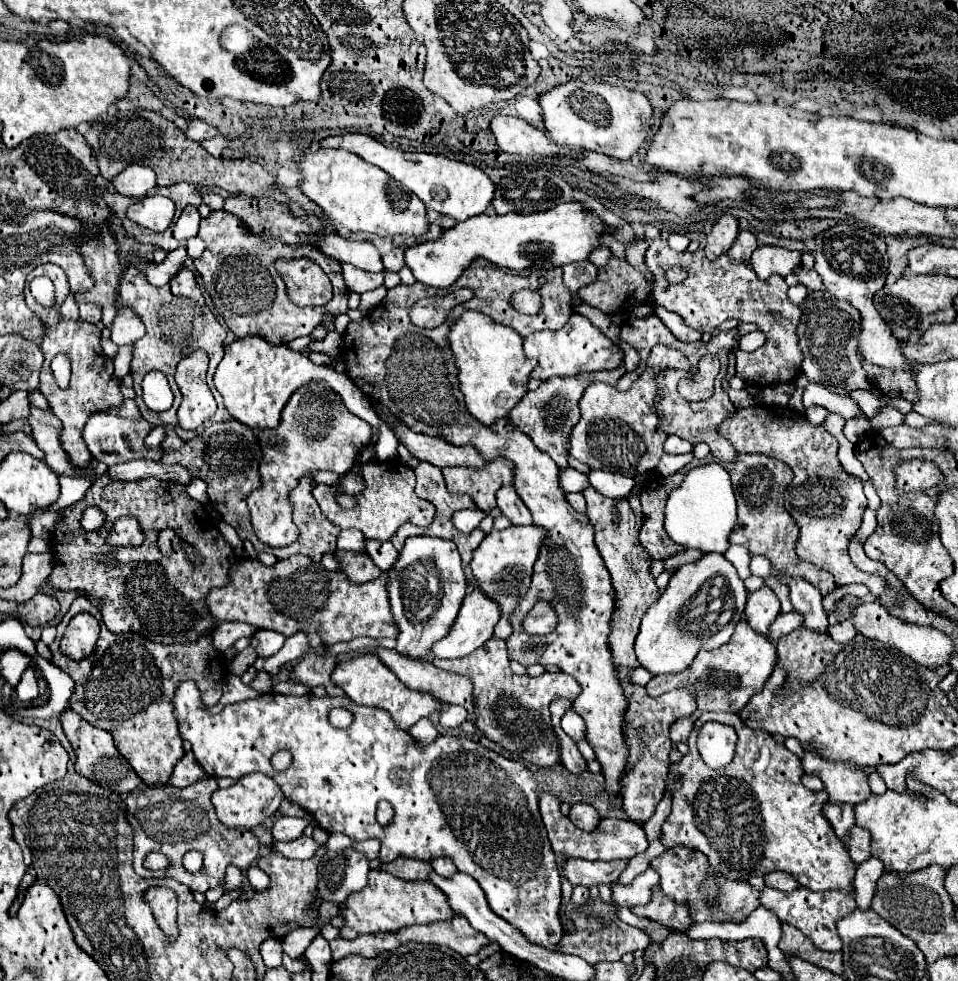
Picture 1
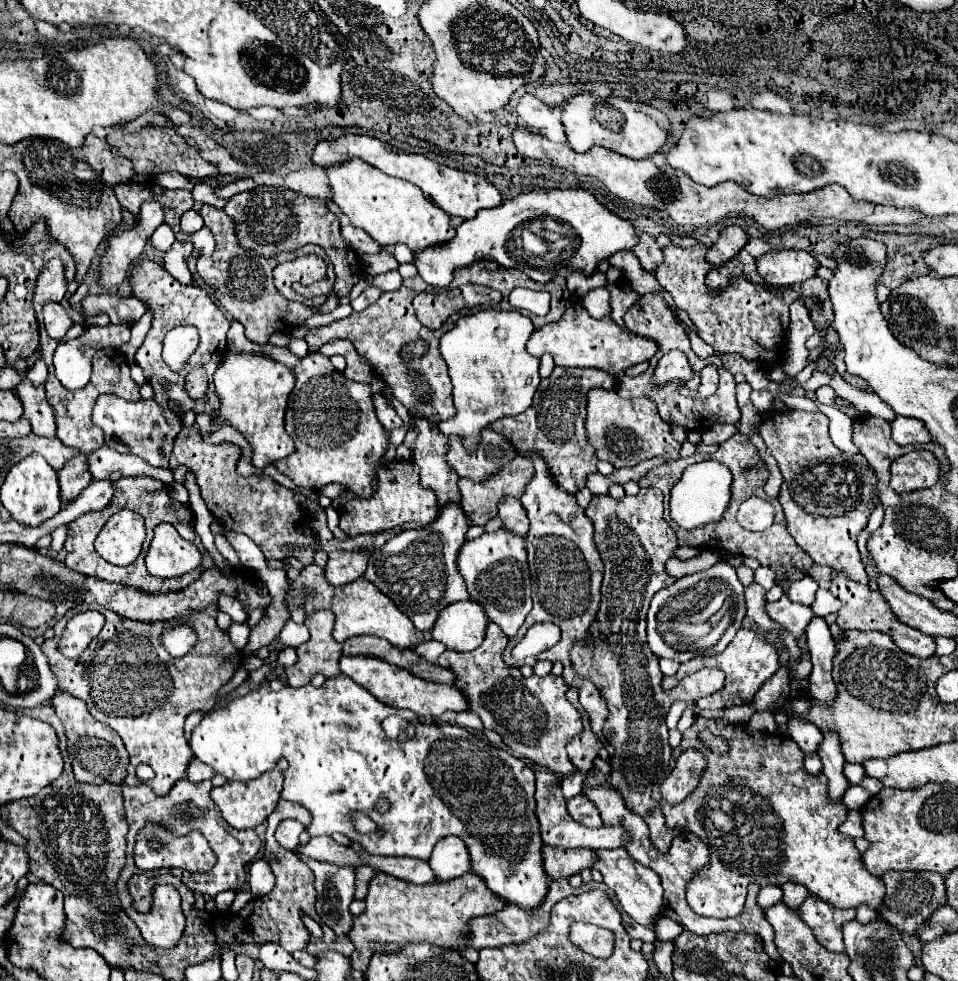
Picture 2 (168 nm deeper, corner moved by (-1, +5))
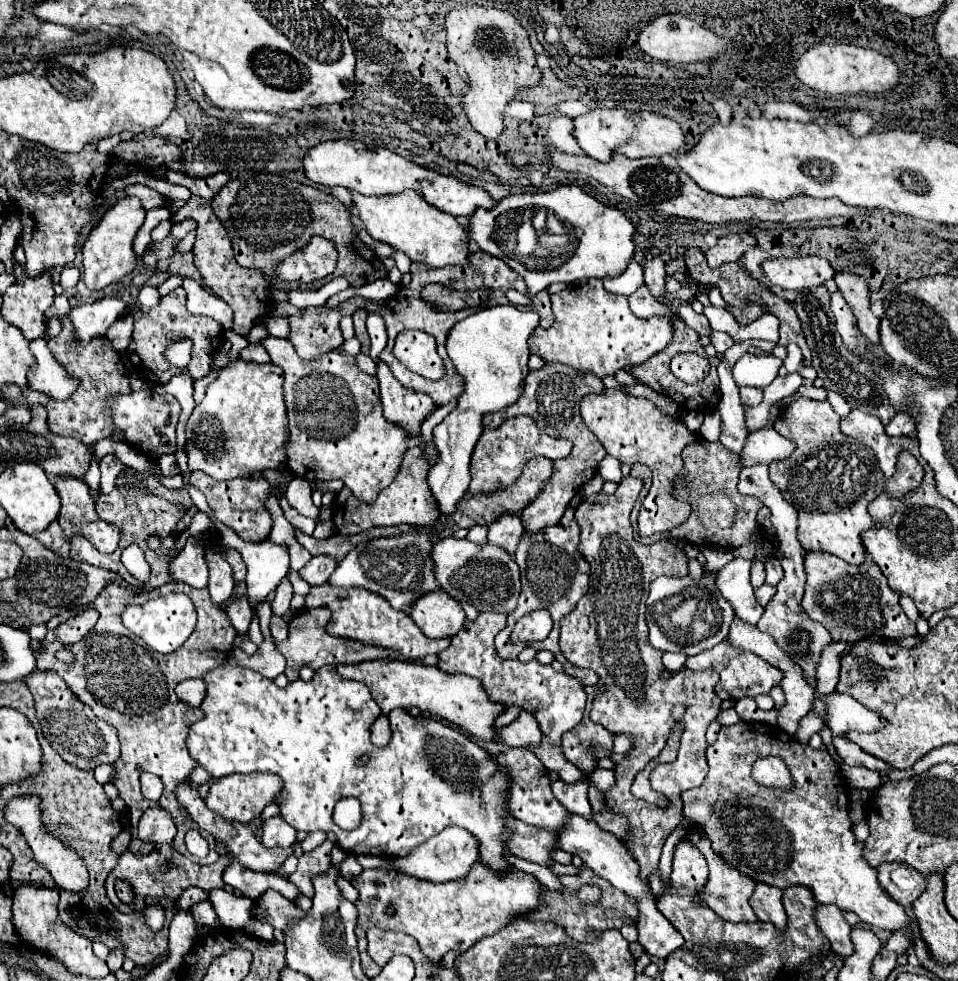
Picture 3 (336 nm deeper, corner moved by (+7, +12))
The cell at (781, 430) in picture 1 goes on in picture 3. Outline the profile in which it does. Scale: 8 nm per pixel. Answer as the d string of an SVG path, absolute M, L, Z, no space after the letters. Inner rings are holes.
M796 399L780 411L774 429L796 443L794 455L784 459L784 463L770 465L770 479L780 487L784 499L798 509L798 539L802 547L806 551L832 553L852 565L864 563L866 549L860 535L874 527L868 503L884 489L898 499L920 487L924 471L916 457L902 451L897 457L896 475L884 477L874 451L840 431L840 417L828 401Z

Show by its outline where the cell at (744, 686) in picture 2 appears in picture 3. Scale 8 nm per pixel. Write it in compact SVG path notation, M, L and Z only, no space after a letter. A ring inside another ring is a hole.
M728 641L720 643L720 647L712 647L700 655L694 655L686 661L688 669L714 669L720 675L720 683L716 685L716 693L720 695L720 699L730 699L730 701L738 701L742 697L754 697L758 693L768 695L772 687L780 685L782 681L782 671L778 671L776 667L772 667L770 663L766 663L764 659L760 659L754 653L748 651L740 651L738 647L728 645Z

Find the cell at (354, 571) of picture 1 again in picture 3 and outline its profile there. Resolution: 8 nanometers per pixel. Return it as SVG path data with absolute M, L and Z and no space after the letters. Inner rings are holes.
M312 557L300 571L298 575L310 583L310 585L322 585L328 581L328 575L332 575L332 567L336 563L332 563L332 559L328 557Z

